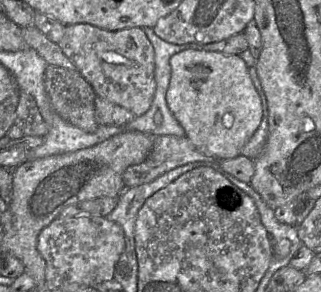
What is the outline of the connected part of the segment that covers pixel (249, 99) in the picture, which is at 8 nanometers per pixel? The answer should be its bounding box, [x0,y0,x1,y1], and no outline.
[166,49,263,161]

